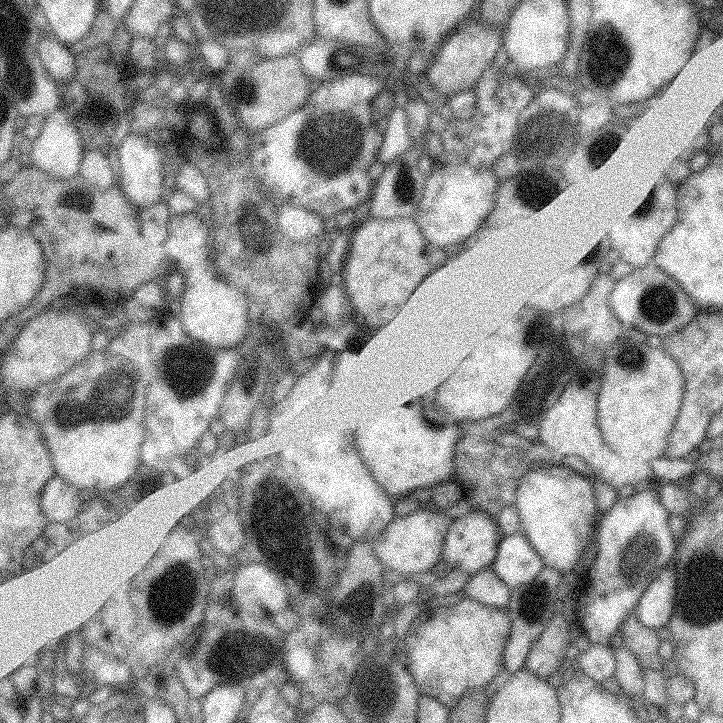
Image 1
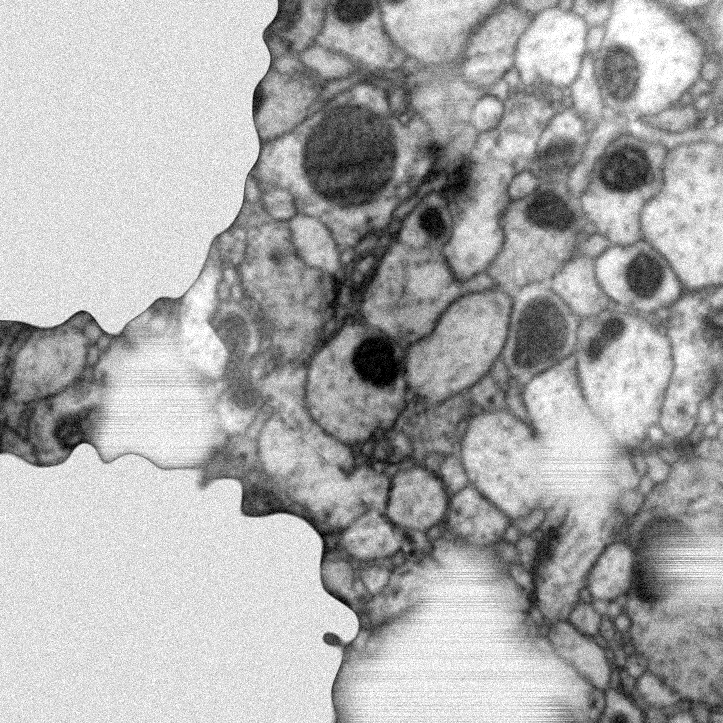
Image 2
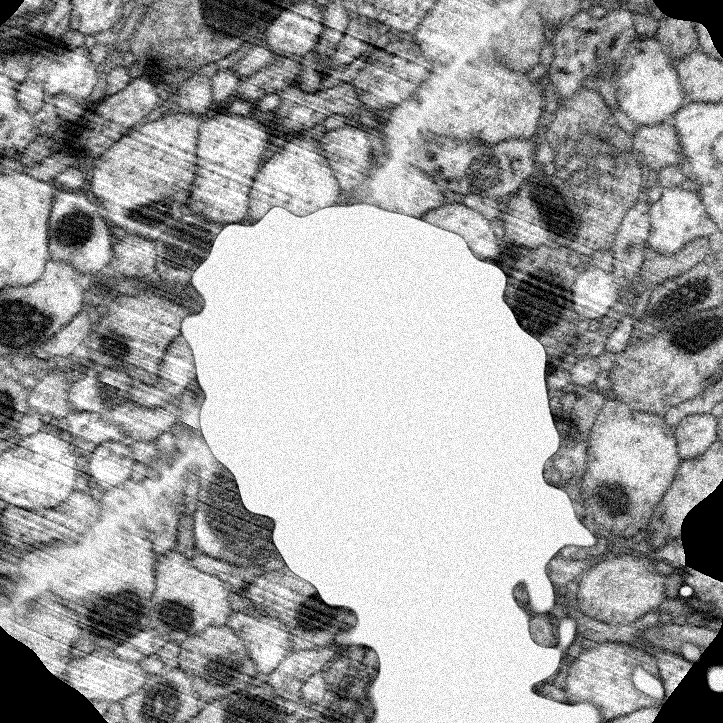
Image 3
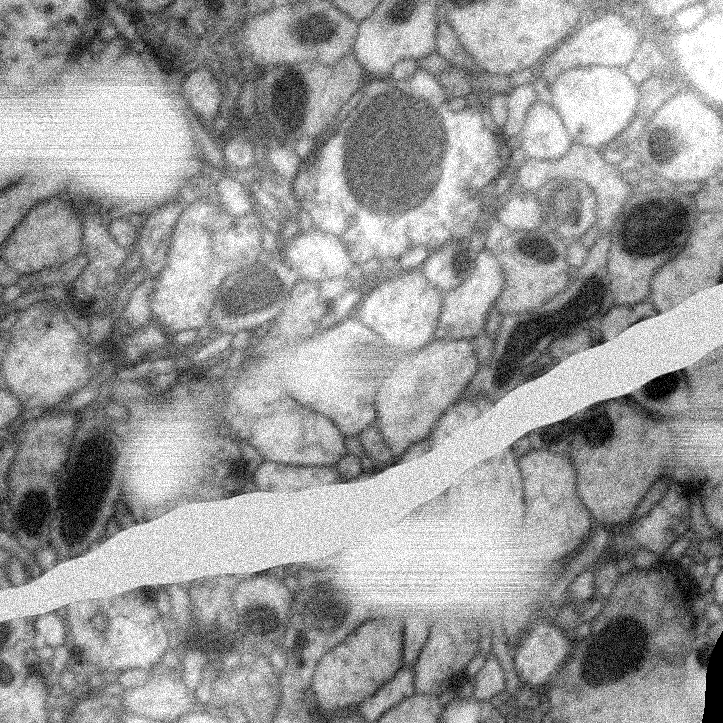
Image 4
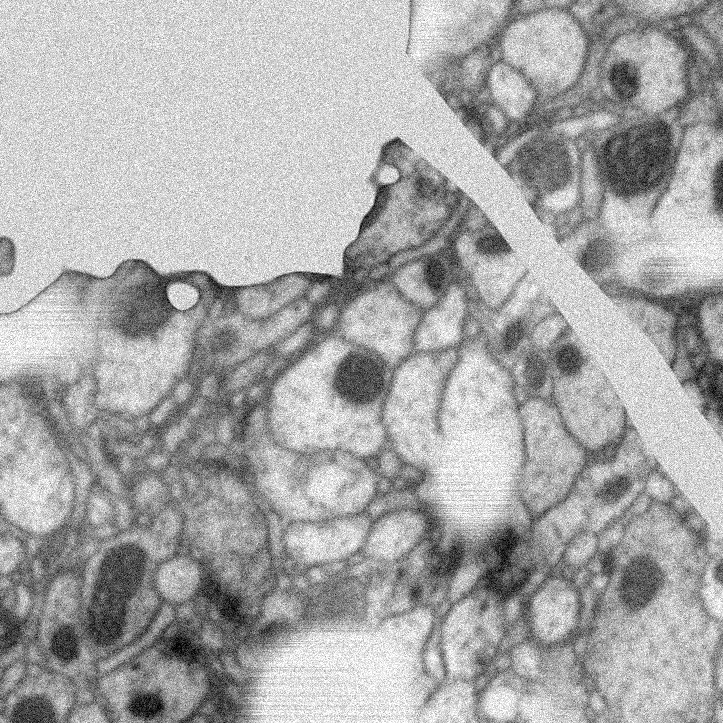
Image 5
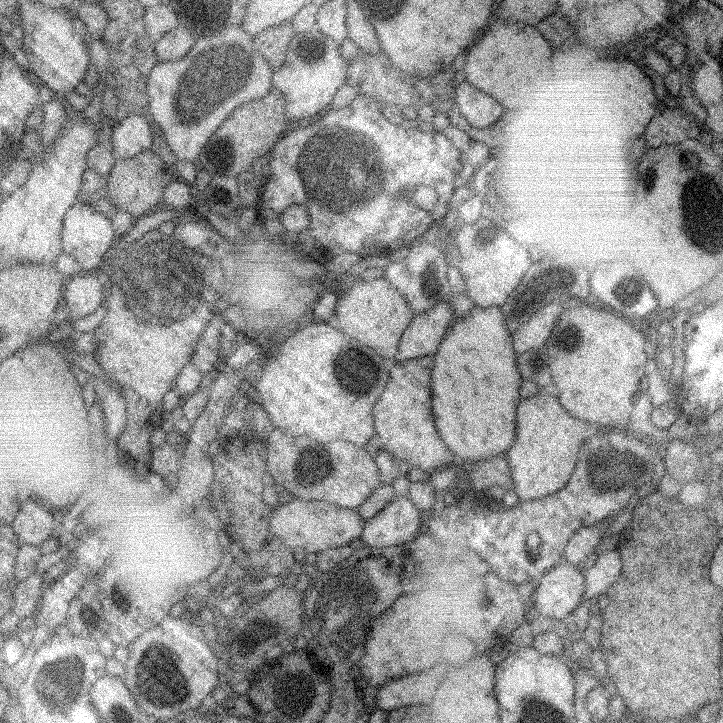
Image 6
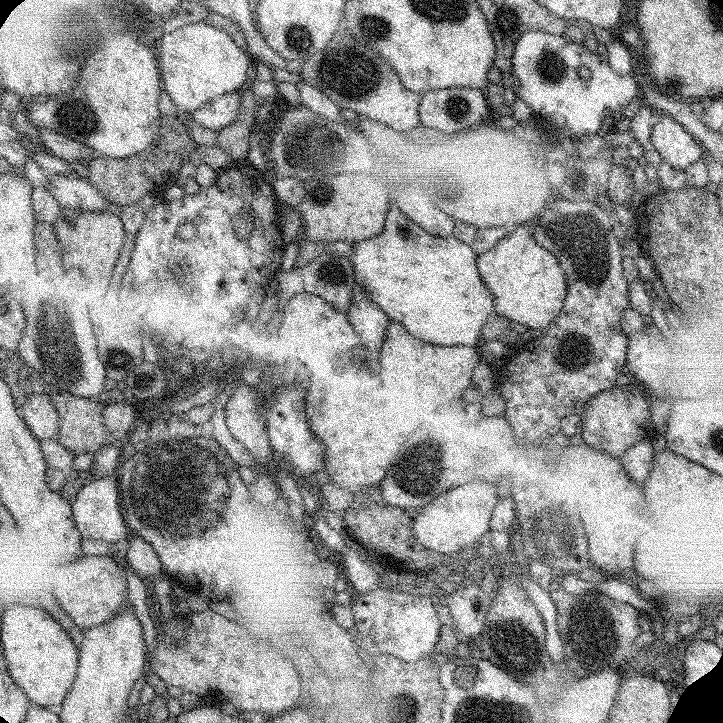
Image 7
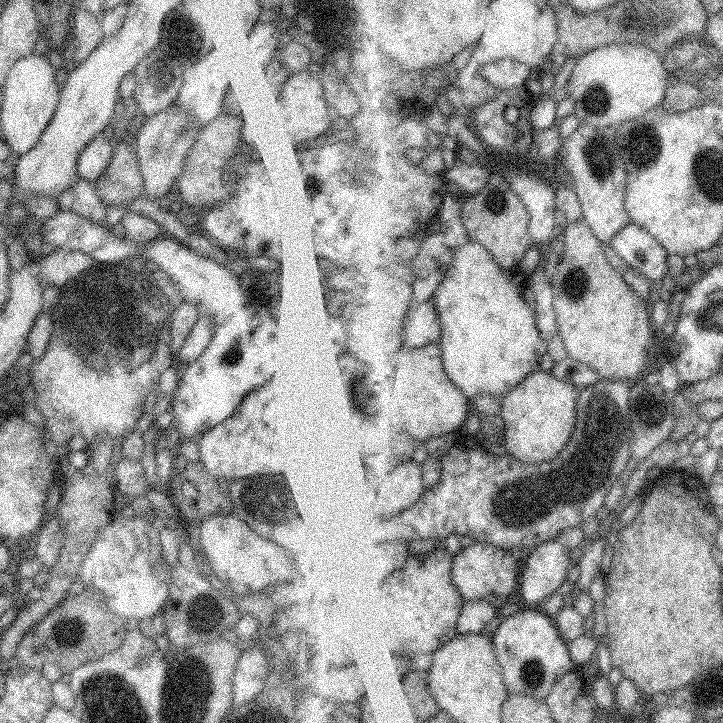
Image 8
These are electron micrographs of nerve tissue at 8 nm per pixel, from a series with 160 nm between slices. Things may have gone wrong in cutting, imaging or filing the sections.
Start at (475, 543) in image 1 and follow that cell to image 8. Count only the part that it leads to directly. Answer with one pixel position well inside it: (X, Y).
(401, 488)

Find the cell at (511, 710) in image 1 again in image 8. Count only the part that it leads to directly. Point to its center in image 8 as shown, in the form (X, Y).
(464, 678)

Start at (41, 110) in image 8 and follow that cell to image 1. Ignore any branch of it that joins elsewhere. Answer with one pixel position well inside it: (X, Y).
(69, 1)

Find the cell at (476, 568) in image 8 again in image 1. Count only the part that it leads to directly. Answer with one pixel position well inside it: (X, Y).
(547, 653)

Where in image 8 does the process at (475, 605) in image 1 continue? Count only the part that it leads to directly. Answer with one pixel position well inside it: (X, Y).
(417, 609)

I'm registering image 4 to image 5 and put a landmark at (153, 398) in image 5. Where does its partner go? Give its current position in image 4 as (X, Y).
(180, 320)

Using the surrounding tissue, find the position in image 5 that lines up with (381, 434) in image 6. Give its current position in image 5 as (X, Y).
(375, 439)

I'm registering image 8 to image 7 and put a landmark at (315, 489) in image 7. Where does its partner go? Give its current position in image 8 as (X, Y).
(195, 430)

